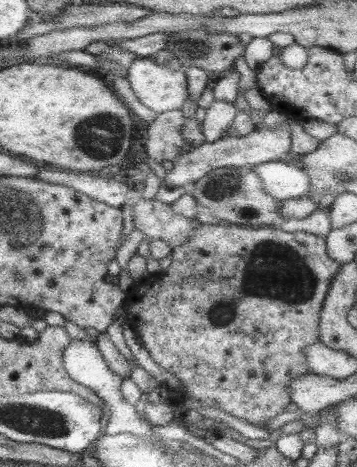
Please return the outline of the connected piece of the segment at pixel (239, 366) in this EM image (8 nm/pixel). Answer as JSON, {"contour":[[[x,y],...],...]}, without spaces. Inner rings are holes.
{"contour":[[[197,223],[195,233],[184,245],[174,248],[172,258],[172,265],[162,272],[162,278],[158,282],[160,288],[168,288],[168,290],[156,290],[156,286],[150,284],[150,286],[141,286],[142,290],[136,292],[140,302],[144,302],[144,304],[150,302],[150,306],[140,306],[140,308],[132,306],[132,314],[138,314],[136,326],[138,326],[142,344],[150,352],[155,362],[178,377],[180,392],[182,392],[182,396],[186,396],[186,403],[190,402],[189,398],[192,398],[203,404],[202,408],[204,409],[212,406],[212,408],[218,408],[218,410],[222,410],[234,418],[242,418],[254,426],[266,428],[266,422],[284,412],[286,406],[290,404],[289,394],[291,390],[289,384],[301,374],[309,372],[303,348],[307,344],[319,340],[321,308],[331,282],[341,265],[326,254],[326,238],[322,236],[302,231],[286,232],[272,226],[244,227],[234,224],[226,227],[224,225]]]}

